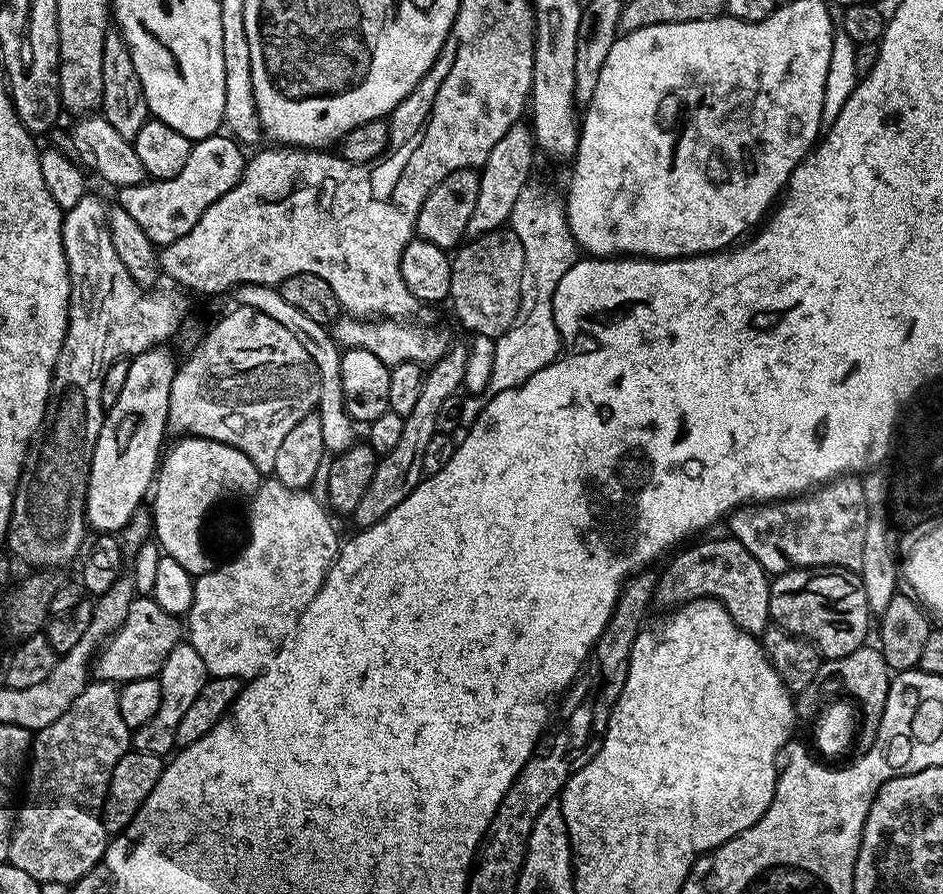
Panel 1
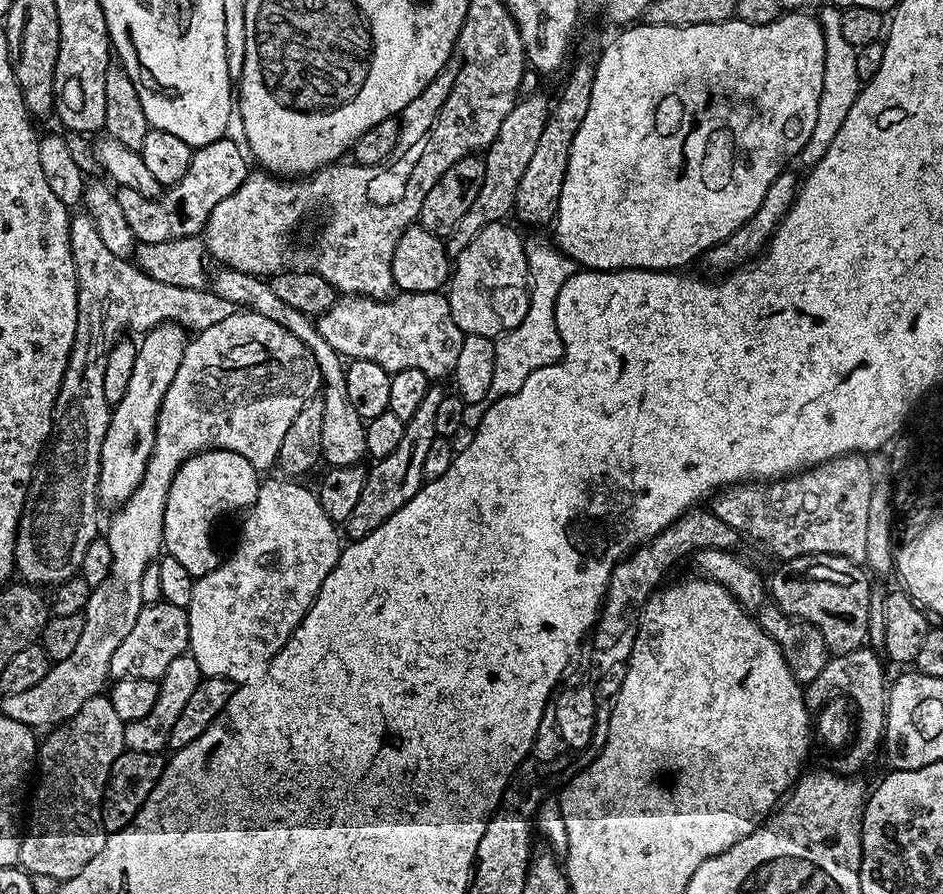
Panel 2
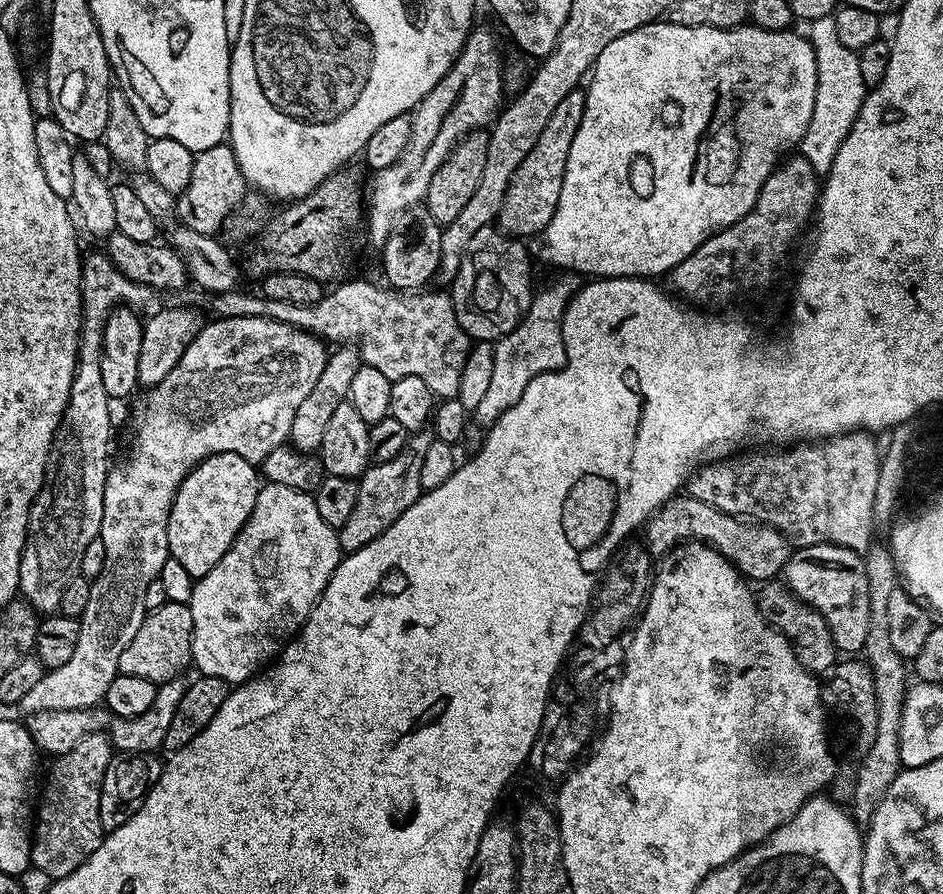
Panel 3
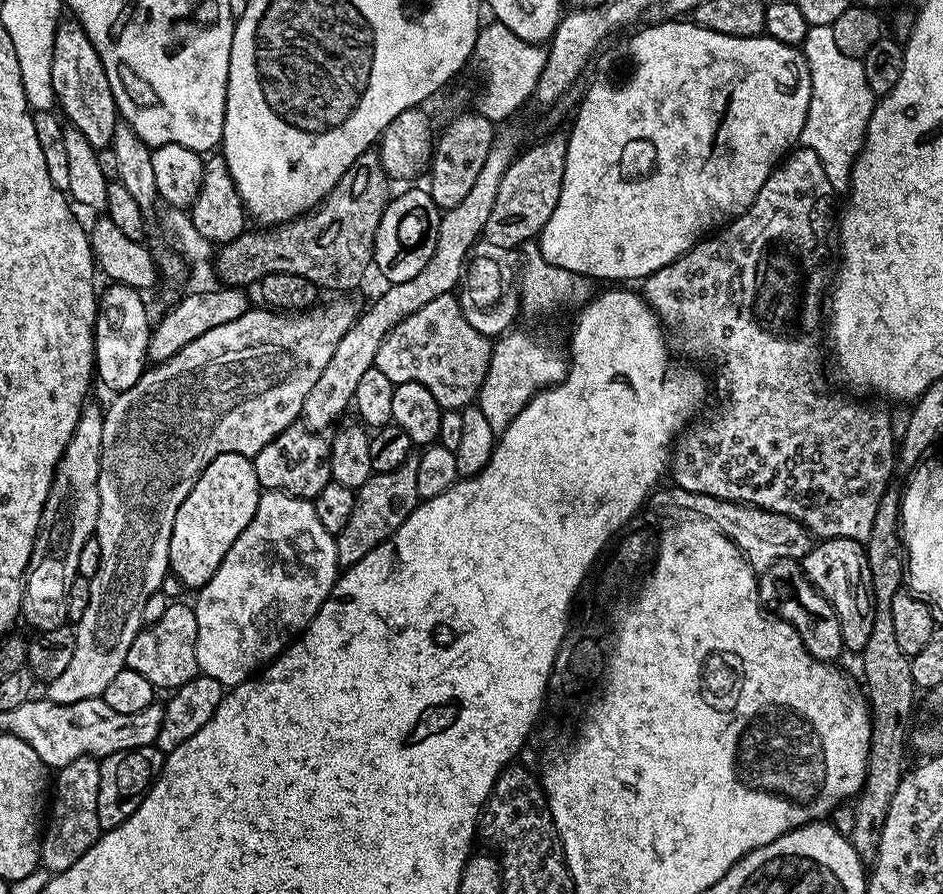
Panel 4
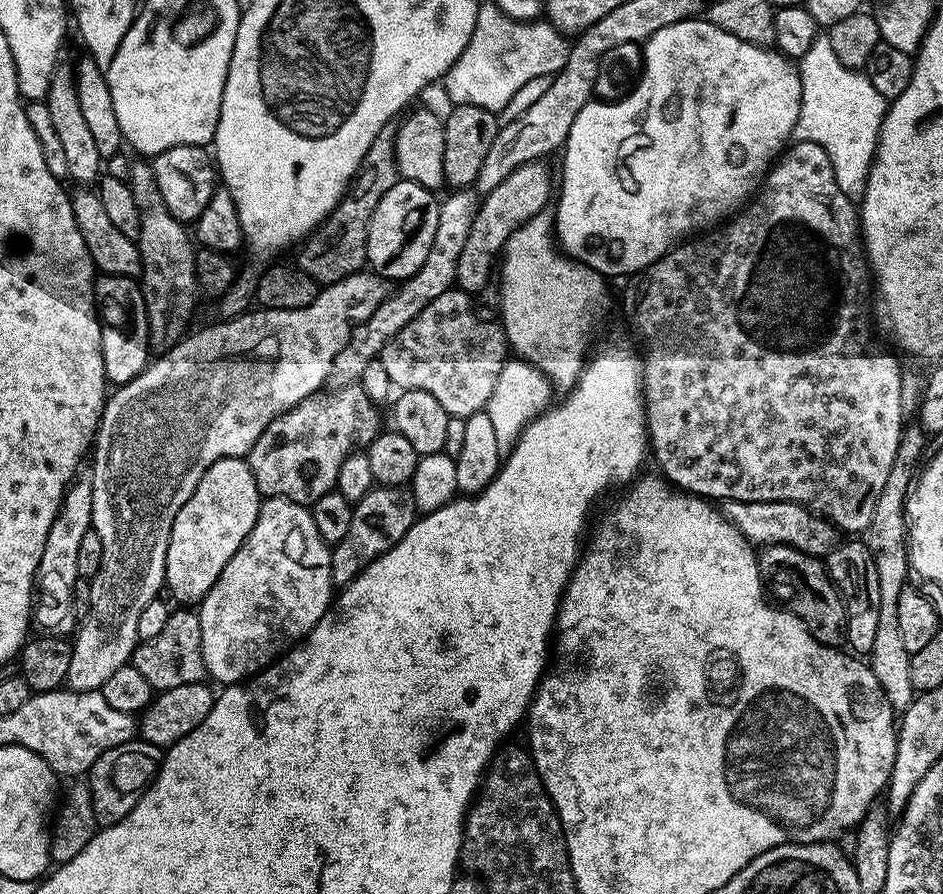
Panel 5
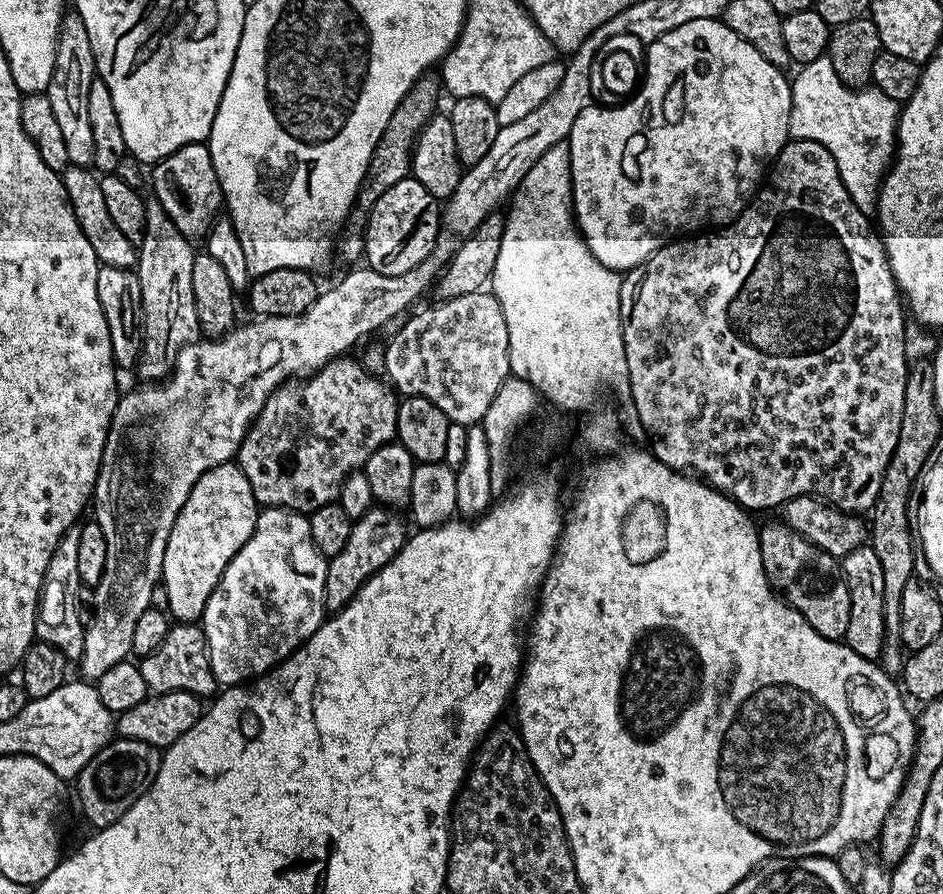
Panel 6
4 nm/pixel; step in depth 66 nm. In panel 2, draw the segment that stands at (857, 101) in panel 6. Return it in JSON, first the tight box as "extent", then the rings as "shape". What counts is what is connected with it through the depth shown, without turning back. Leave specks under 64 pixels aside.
{"extent":[799,6,862,165],"shape":[[[835,6],[821,7],[818,12],[820,29],[826,42],[826,62],[822,70],[822,98],[818,98],[818,118],[814,121],[814,134],[810,134],[810,142],[800,151],[799,159],[805,160],[805,165],[817,164],[826,154],[830,142],[834,140],[834,134],[838,134],[838,126],[846,120],[846,114],[850,112],[850,106],[854,104],[854,98],[859,94],[862,81],[858,76],[857,63],[855,61],[857,49],[846,38],[842,38],[841,9]]]}

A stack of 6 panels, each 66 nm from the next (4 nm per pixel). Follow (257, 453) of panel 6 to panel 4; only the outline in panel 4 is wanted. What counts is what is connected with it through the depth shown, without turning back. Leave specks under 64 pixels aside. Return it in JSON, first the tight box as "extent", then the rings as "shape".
{"extent":[254,422,332,498],"shape":[[[300,422],[292,424],[285,432],[275,436],[269,444],[262,446],[260,453],[254,457],[260,487],[264,490],[289,492],[292,496],[314,498],[331,481],[332,471],[328,465],[328,457],[331,456],[331,454],[332,445],[327,435],[314,434],[313,429]]]}

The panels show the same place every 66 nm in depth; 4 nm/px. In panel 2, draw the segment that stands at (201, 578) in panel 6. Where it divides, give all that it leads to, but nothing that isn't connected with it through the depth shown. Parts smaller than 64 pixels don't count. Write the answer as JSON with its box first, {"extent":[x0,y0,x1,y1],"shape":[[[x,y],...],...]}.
{"extent":[164,448,262,578],"shape":[[[217,448],[196,453],[174,474],[164,515],[164,548],[193,578],[210,574],[222,562],[212,545],[212,523],[223,512],[251,508],[262,483],[254,466],[242,454]]]}

